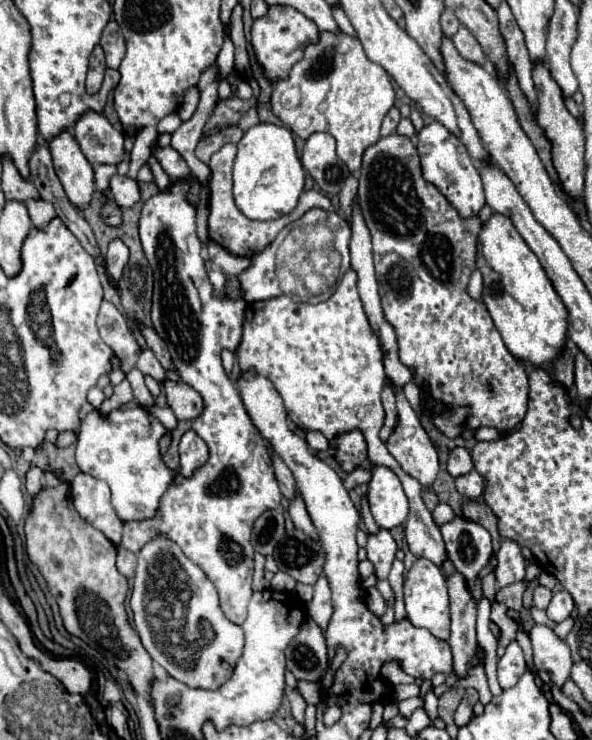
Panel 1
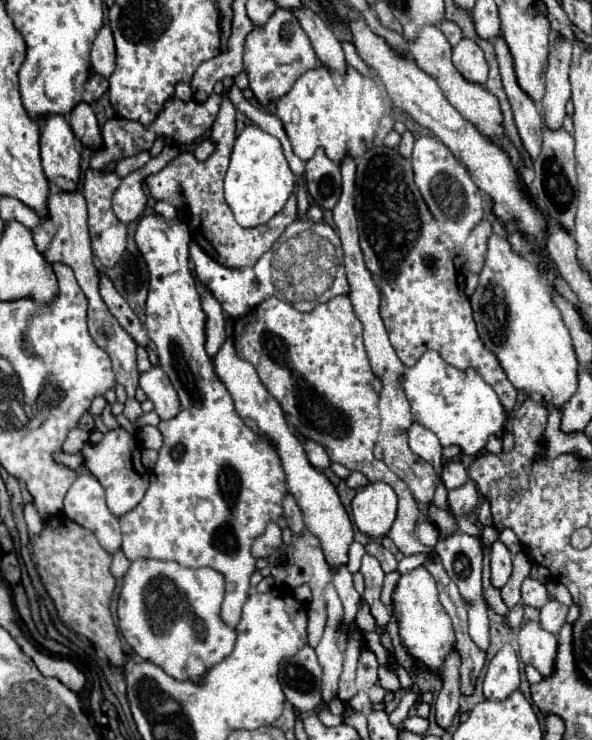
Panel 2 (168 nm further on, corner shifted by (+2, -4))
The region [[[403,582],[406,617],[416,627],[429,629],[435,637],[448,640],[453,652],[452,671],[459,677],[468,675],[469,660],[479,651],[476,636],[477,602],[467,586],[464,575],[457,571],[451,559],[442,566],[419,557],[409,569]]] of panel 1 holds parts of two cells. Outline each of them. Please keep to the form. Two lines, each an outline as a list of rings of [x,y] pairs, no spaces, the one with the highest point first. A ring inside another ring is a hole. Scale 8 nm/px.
[[[419,557],[409,569],[403,582],[406,617],[416,627],[429,629],[435,637],[448,640],[451,632],[450,599],[442,566]]]
[[[446,559],[442,563],[442,571],[445,574],[448,594],[450,599],[450,617],[451,632],[448,643],[453,652],[453,669],[452,671],[459,677],[465,678],[468,675],[469,660],[474,657],[475,652],[479,651],[476,636],[476,618],[477,618],[477,602],[473,598],[473,594],[467,586],[464,575],[457,571],[451,559]]]

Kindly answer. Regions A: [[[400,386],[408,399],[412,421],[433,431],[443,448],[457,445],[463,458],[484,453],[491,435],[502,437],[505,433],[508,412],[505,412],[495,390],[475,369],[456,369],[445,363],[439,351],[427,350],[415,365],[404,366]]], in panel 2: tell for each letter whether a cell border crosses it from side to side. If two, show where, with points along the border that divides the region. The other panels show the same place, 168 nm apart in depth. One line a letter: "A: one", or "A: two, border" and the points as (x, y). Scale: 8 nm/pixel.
A: one

